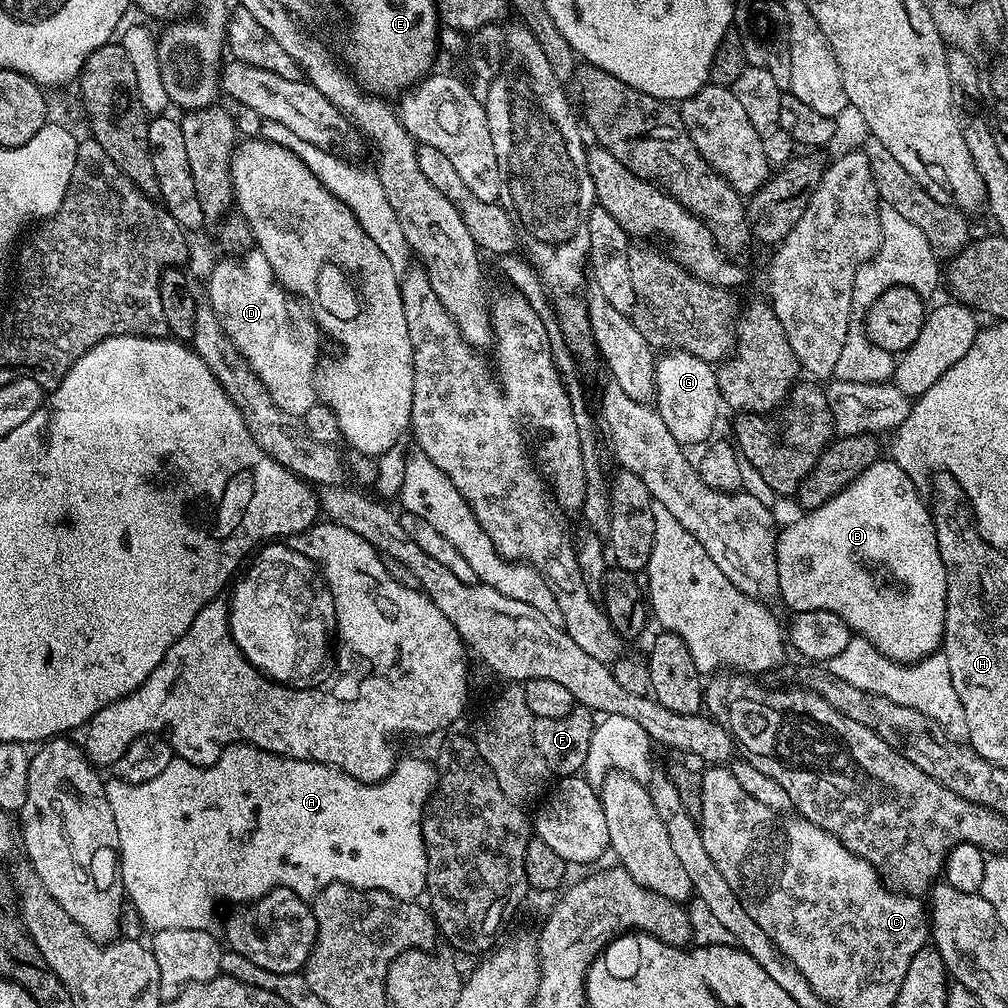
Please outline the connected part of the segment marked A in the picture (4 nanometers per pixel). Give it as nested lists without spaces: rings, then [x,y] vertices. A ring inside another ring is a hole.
[[[237,742],[228,745],[219,753],[218,759],[215,762],[209,763],[207,766],[192,764],[189,760],[181,760],[179,758],[172,758],[168,760],[166,770],[162,770],[162,774],[158,774],[158,778],[150,778],[150,782],[142,782],[141,784],[127,784],[125,780],[118,780],[115,778],[109,779],[104,785],[104,793],[110,802],[110,810],[114,810],[114,826],[118,826],[118,842],[120,843],[120,882],[124,886],[125,897],[132,903],[138,910],[140,921],[144,924],[145,929],[149,933],[161,932],[162,930],[208,930],[213,926],[212,923],[216,920],[216,904],[220,904],[223,900],[229,900],[229,905],[243,906],[254,900],[261,900],[264,895],[270,890],[275,888],[289,888],[294,890],[294,894],[305,898],[314,898],[326,886],[331,884],[349,884],[355,888],[369,888],[370,890],[382,890],[386,894],[390,894],[399,900],[415,901],[416,896],[427,889],[428,883],[426,882],[426,850],[424,849],[424,839],[422,838],[422,826],[420,823],[424,820],[424,809],[428,805],[433,792],[437,786],[437,765],[430,759],[423,760],[420,756],[408,756],[405,758],[397,759],[395,770],[387,776],[386,779],[381,780],[379,784],[363,784],[361,780],[356,780],[350,774],[346,774],[340,768],[331,768],[328,764],[320,764],[316,760],[296,760],[293,756],[279,756],[276,752],[267,752],[261,748],[256,748],[247,742]]]

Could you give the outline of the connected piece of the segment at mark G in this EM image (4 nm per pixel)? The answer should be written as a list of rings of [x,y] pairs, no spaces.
[[[667,351],[656,361],[655,386],[657,412],[675,440],[685,446],[707,443],[712,438],[720,407],[720,387],[713,365],[686,351]]]

